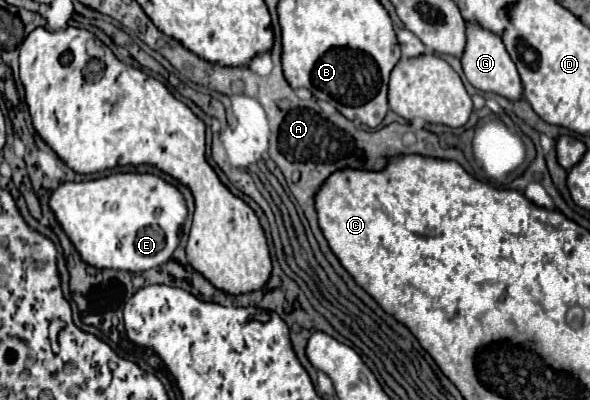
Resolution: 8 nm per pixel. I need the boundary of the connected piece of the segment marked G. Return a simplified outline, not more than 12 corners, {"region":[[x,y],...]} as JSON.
{"region":[[468,24],[462,68],[480,92],[522,98],[500,36]]}

